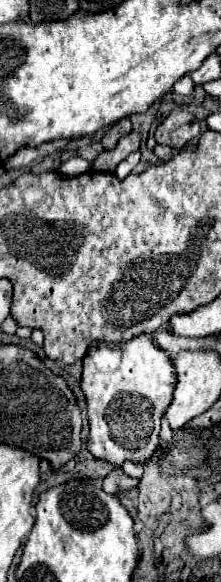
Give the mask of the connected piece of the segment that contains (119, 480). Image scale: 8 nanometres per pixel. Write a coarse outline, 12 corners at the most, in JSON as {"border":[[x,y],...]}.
{"border":[[121,469],[103,481],[103,489],[117,493],[119,489],[137,487],[139,481],[125,477]]}

